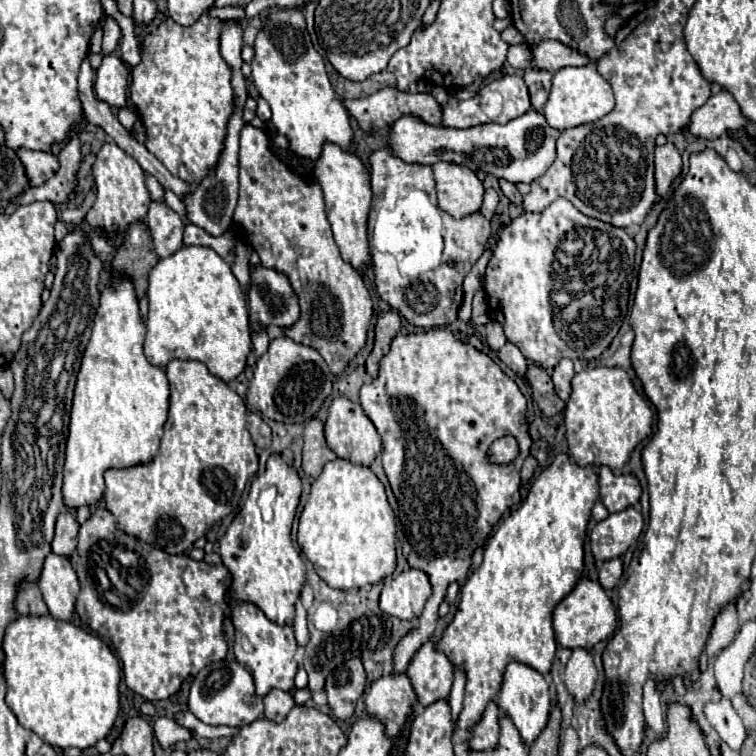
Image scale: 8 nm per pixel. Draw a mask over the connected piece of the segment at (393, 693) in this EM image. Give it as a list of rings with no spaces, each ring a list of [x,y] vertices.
[[[393,672],[373,680],[365,696],[365,712],[385,724],[389,738],[395,738],[407,722],[417,694],[403,672]]]

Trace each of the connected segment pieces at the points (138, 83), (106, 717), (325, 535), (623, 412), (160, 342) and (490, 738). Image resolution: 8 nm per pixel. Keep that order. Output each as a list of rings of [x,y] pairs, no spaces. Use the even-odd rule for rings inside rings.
[[[207,12],[193,26],[185,28],[171,18],[165,18],[157,28],[153,28],[141,42],[141,62],[131,74],[131,100],[137,106],[143,126],[147,130],[145,148],[177,178],[189,186],[197,186],[201,178],[217,164],[223,138],[227,132],[227,120],[233,112],[233,88],[231,88],[231,68],[219,54],[219,32],[223,20],[211,18]]]
[[[21,614],[13,622],[9,622],[5,630],[3,656],[3,678],[7,684],[5,702],[13,710],[21,726],[33,730],[39,738],[47,740],[47,744],[59,748],[77,746],[85,750],[109,734],[119,712],[117,688],[121,682],[121,666],[119,660],[113,656],[111,648],[97,634],[75,626],[73,622],[57,620],[51,614]]]
[[[335,458],[325,464],[319,478],[313,480],[309,500],[299,518],[297,542],[305,552],[307,560],[313,564],[315,572],[331,588],[349,590],[361,588],[365,584],[375,584],[395,570],[395,540],[397,540],[397,520],[385,494],[385,486],[371,472],[369,466],[353,464],[343,458]]]
[[[585,368],[571,380],[573,392],[565,408],[565,428],[569,454],[579,466],[599,464],[621,474],[633,448],[651,434],[653,412],[649,402],[635,390],[629,374],[623,368]]]
[[[183,246],[175,254],[157,262],[149,274],[149,314],[147,314],[147,336],[145,336],[145,356],[155,366],[167,366],[167,362],[179,360],[199,360],[209,372],[223,382],[235,380],[243,370],[247,356],[251,352],[251,326],[245,294],[231,272],[231,266],[213,250],[203,246]]]
[[[495,704],[495,710],[491,706],[487,706],[487,710],[483,712],[483,716],[479,718],[479,722],[475,726],[471,726],[471,738],[469,738],[469,746],[471,750],[491,750],[497,744],[497,736],[499,736],[499,706]]]

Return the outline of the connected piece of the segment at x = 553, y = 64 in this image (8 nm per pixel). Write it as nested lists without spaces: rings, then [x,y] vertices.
[[[547,40],[533,48],[533,62],[543,70],[561,70],[567,66],[587,66],[589,56],[555,40]]]

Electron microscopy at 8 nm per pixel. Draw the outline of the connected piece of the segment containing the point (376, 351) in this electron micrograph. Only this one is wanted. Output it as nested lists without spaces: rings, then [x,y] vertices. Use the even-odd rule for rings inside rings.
[[[389,310],[387,314],[383,314],[377,324],[375,324],[375,346],[365,362],[365,368],[367,368],[367,374],[371,378],[377,376],[377,362],[381,360],[381,356],[385,356],[389,352],[389,344],[391,340],[395,338],[395,334],[399,332],[399,326],[401,326],[401,318],[399,318],[399,312],[395,310]]]

